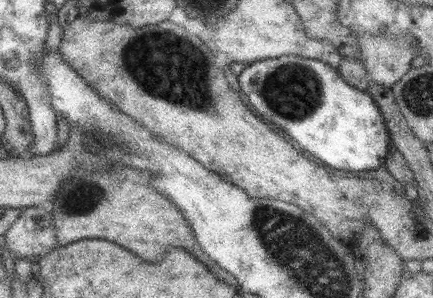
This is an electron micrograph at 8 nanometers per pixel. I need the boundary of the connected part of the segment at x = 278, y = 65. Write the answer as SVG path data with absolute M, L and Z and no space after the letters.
M284 55L249 63L237 75L240 91L254 113L278 125L310 155L334 169L367 171L380 167L391 139L370 94L348 85L337 68L316 59Z

